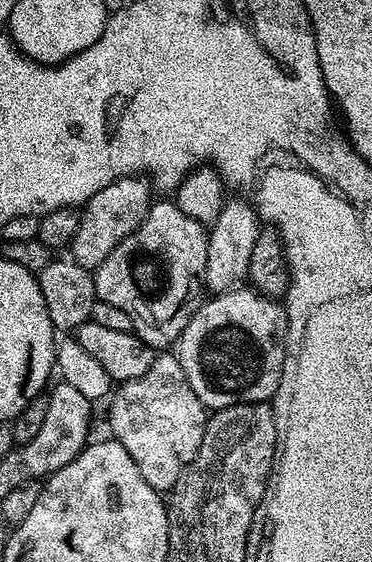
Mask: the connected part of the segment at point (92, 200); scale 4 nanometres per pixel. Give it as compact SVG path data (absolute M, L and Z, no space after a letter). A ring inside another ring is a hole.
M139 175L123 177L119 181L109 183L109 187L101 187L101 191L90 197L79 213L77 235L73 235L69 246L70 260L86 269L96 269L117 247L117 243L121 243L121 239L133 235L133 231L141 227L153 204L151 193L153 194L152 186Z

